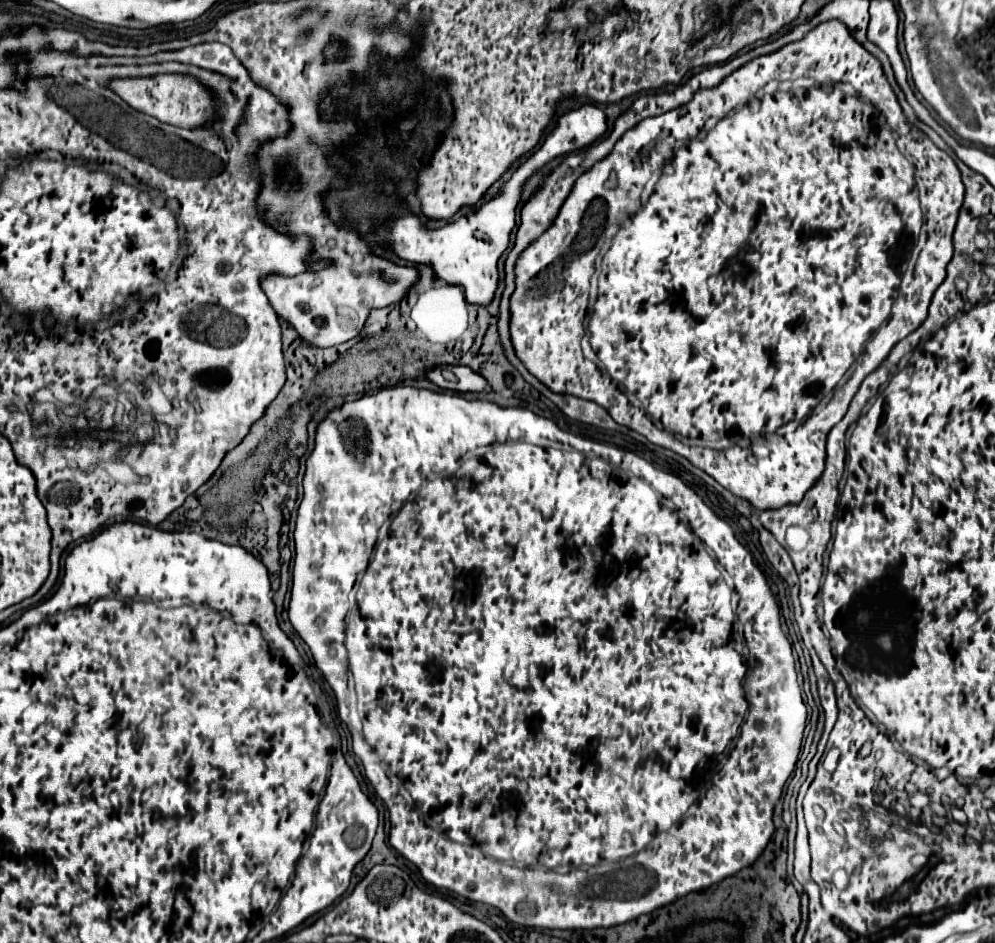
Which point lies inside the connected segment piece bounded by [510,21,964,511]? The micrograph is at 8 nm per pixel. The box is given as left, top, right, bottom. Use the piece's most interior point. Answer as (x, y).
(714, 262)

